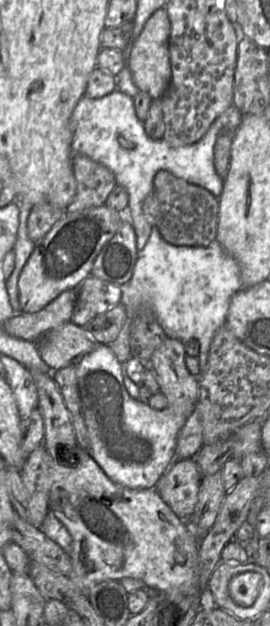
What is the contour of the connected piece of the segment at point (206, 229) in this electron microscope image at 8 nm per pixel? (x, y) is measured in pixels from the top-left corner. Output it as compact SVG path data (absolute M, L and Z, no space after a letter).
M160 170L154 176L152 193L158 201L154 225L166 242L176 246L203 247L216 239L219 200L210 191Z

